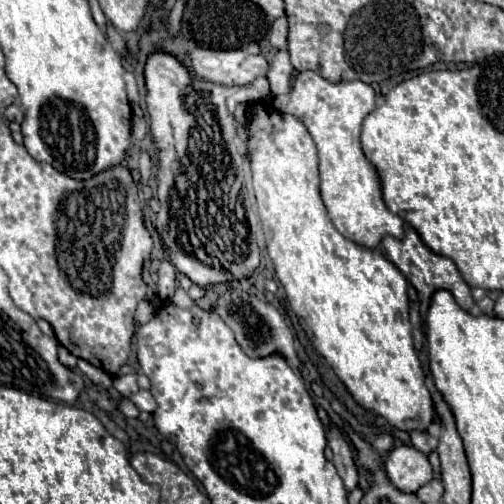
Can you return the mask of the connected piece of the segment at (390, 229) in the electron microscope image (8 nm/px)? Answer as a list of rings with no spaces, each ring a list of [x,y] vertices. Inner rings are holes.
[[[306,70],[296,76],[286,96],[270,96],[268,104],[294,114],[312,134],[320,160],[322,202],[342,236],[368,248],[378,248],[386,234],[396,238],[404,236],[404,220],[386,208],[380,176],[364,156],[360,144],[362,120],[376,108],[376,92],[370,84],[360,80],[334,84],[324,80],[318,72]]]

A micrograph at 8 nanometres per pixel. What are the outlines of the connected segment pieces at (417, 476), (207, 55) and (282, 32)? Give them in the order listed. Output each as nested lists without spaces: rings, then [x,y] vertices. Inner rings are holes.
[[[398,446],[386,460],[386,472],[390,482],[402,492],[416,492],[434,478],[428,456],[414,446]]]
[[[194,48],[190,54],[192,70],[198,78],[224,84],[244,86],[260,76],[266,76],[270,62],[262,54],[248,54],[246,50],[204,50]]]
[[[278,18],[274,24],[272,24],[272,30],[270,30],[270,44],[272,46],[278,46],[280,50],[286,48],[286,32],[288,32],[288,22],[286,18]]]

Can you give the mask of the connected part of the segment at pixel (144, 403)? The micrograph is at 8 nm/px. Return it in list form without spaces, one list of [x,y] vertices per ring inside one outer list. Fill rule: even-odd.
[[[138,390],[136,394],[130,396],[130,400],[144,412],[154,412],[156,410],[156,402],[154,402],[154,398],[148,390]]]

